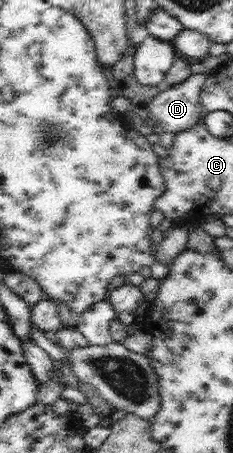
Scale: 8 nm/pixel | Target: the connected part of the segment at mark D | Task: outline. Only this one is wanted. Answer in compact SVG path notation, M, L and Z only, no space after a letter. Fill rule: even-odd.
M194 73L184 84L156 95L149 106L152 122L176 134L195 130L204 112L204 77L204 73Z

